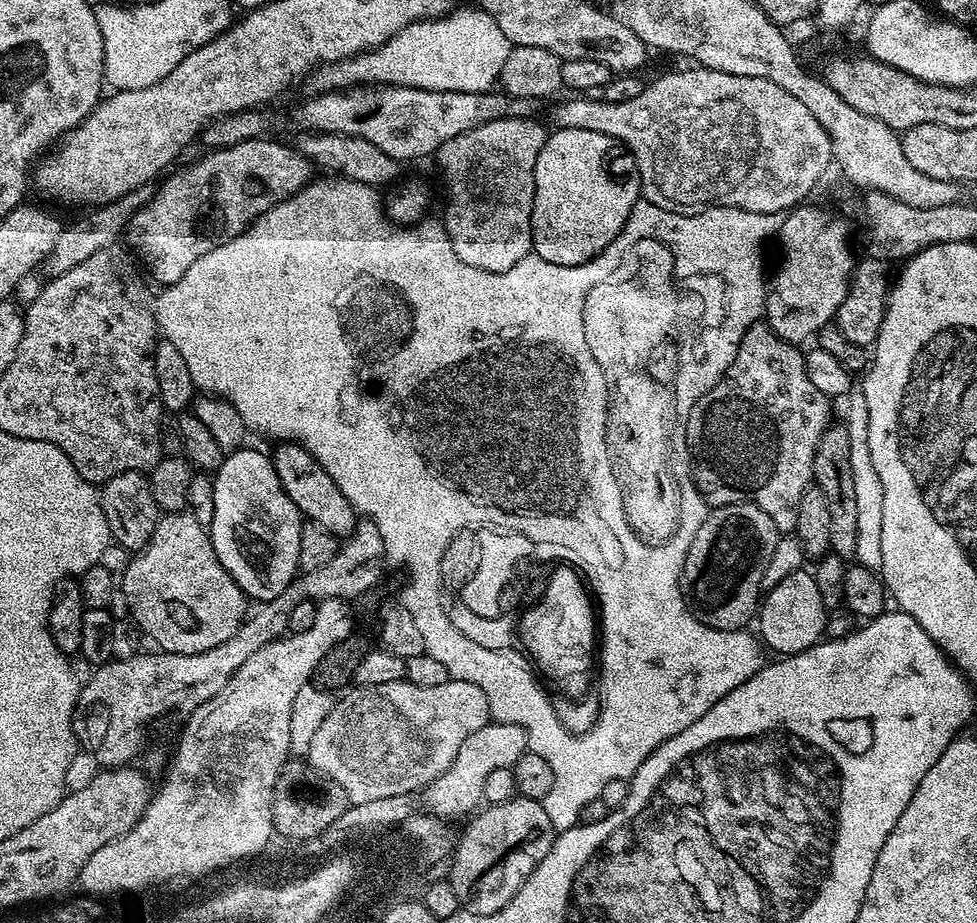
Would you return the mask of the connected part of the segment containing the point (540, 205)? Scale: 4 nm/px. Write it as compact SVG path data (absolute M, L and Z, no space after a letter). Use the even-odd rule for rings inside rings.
M556 128L555 131L545 139L542 150L536 159L536 165L532 171L534 178L534 206L532 207L532 252L540 256L546 262L557 264L558 266L578 266L585 264L588 260L593 260L599 252L606 250L610 242L626 226L626 222L632 213L632 207L636 205L637 200L641 199L640 191L640 171L636 165L636 160L632 157L632 152L621 142L612 136L598 134L594 130L574 130L573 128Z

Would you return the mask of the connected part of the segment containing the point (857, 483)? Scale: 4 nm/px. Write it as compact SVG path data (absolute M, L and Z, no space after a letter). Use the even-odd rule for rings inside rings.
M853 390L835 397L834 412L848 427L850 434L850 470L854 474L854 494L858 498L858 542L856 543L855 563L878 570L882 566L882 478L874 470L868 445L868 411L863 391Z

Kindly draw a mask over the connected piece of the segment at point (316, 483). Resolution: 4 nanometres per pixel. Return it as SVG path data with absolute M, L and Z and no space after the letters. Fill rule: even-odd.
M280 442L275 445L276 452L271 453L272 465L282 482L282 490L298 506L304 520L318 522L318 526L326 526L330 534L337 538L345 538L355 530L358 513L352 503L334 486L334 478L326 474L326 470L319 462L305 450L302 444L295 442Z

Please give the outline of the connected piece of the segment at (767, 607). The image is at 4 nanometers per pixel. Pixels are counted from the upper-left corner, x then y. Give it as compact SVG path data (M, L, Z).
M801 570L786 574L786 578L778 582L778 586L763 593L762 603L758 608L758 636L769 649L772 647L781 657L795 656L796 653L805 652L807 648L821 643L825 635L824 623L827 622L828 616L829 609L824 607L822 594L818 594L818 582L813 573Z

